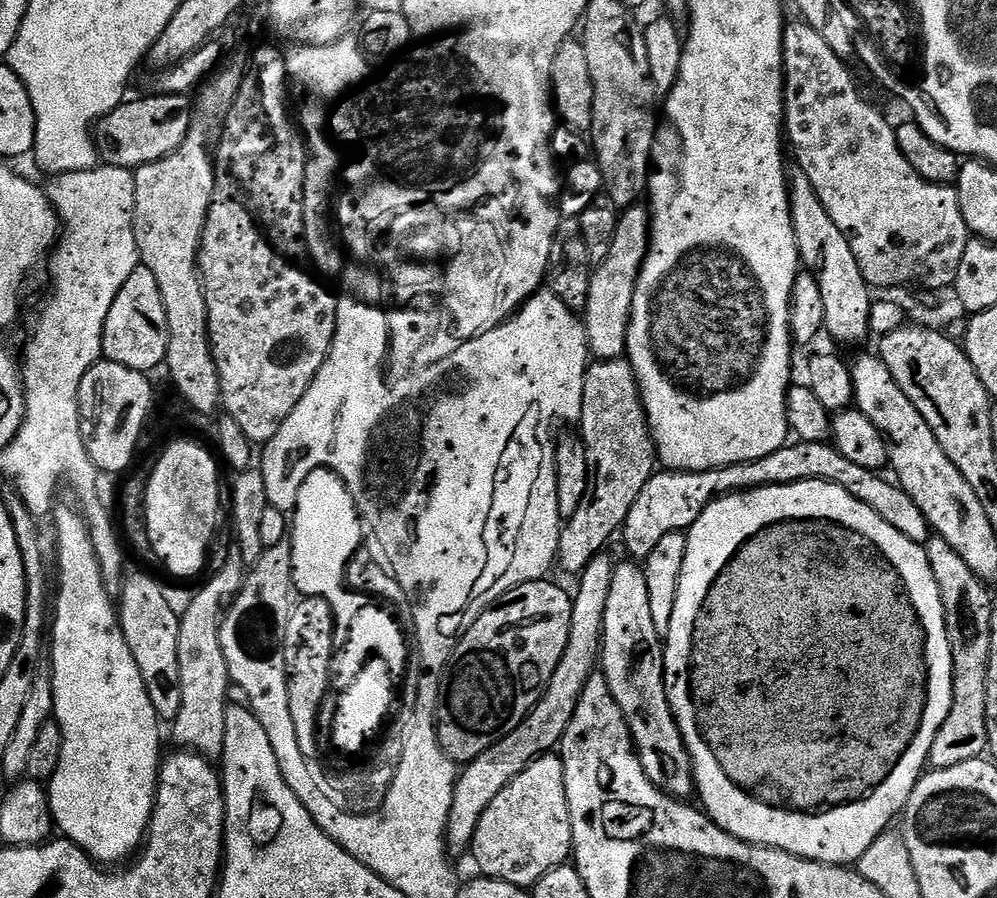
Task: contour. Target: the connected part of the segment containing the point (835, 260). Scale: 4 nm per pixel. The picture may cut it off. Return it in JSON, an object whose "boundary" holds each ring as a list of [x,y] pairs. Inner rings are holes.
{"boundary":[[[801,168],[791,169],[788,197],[801,265],[815,276],[818,290],[822,290],[827,335],[832,335],[840,344],[860,344],[870,336],[868,327],[874,296],[858,266],[858,258],[854,258],[846,234],[842,234],[842,230],[834,226],[834,218],[826,214],[826,206],[822,206],[818,194],[814,194],[814,186],[810,186],[810,178],[806,178]]]}

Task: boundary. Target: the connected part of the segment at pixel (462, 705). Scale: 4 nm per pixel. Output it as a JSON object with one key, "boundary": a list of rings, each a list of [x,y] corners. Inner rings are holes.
{"boundary":[[[545,578],[526,582],[503,593],[477,616],[452,651],[440,678],[440,694],[436,697],[436,737],[443,752],[457,765],[470,763],[482,750],[490,750],[494,742],[506,738],[546,694],[550,678],[554,678],[554,670],[558,670],[558,662],[566,650],[572,621],[569,589],[567,592],[550,581]]]}

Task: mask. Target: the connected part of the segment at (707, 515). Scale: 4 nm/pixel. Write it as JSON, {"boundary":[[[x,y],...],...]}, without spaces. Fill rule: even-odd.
{"boundary":[[[807,480],[807,481],[806,481],[806,482],[794,482],[794,483],[793,483],[793,484],[783,484],[783,485],[782,485],[782,486],[766,486],[766,487],[765,487],[765,488],[751,488],[751,490],[749,490],[749,492],[735,492],[735,493],[734,493],[734,495],[733,495],[733,496],[722,496],[722,497],[720,497],[720,499],[718,499],[718,500],[716,500],[716,501],[715,501],[715,502],[713,502],[713,504],[711,504],[711,505],[710,505],[710,506],[706,506],[706,510],[702,510],[702,518],[698,518],[698,522],[694,522],[694,526],[693,526],[693,527],[692,527],[692,528],[689,528],[689,529],[688,529],[688,531],[687,531],[687,533],[686,533],[686,535],[687,535],[687,537],[688,537],[688,541],[687,541],[687,542],[686,542],[686,562],[682,562],[682,578],[681,578],[681,579],[680,579],[680,589],[679,589],[679,590],[678,590],[678,598],[677,598],[677,600],[675,600],[675,602],[674,602],[674,615],[673,615],[673,616],[671,616],[671,618],[670,618],[670,630],[669,630],[669,631],[668,631],[668,635],[667,635],[667,637],[666,637],[666,643],[665,643],[665,644],[664,644],[664,681],[665,681],[665,682],[666,682],[666,698],[667,698],[667,699],[668,699],[668,701],[669,701],[669,702],[670,702],[670,710],[671,710],[671,711],[672,711],[672,713],[673,713],[673,714],[674,714],[674,718],[675,718],[675,719],[676,719],[676,721],[677,721],[677,722],[678,722],[678,726],[679,726],[679,727],[680,727],[680,733],[681,733],[681,734],[682,734],[682,738],[683,738],[683,739],[684,739],[684,741],[685,741],[685,742],[686,742],[686,746],[687,746],[687,747],[688,747],[688,753],[689,753],[689,754],[690,754],[690,758],[691,758],[691,759],[692,759],[692,779],[693,779],[693,781],[694,781],[694,792],[695,792],[695,795],[696,795],[696,796],[697,796],[697,797],[698,797],[698,796],[699,796],[699,795],[700,795],[700,800],[701,800],[701,802],[700,802],[700,801],[699,801],[699,803],[700,803],[700,804],[701,804],[701,805],[702,805],[702,808],[703,808],[703,811],[704,811],[704,812],[705,812],[705,813],[706,813],[706,814],[707,814],[707,816],[709,816],[709,817],[710,817],[710,819],[712,819],[712,820],[713,820],[713,821],[714,821],[714,822],[715,822],[715,823],[716,823],[716,825],[717,825],[717,826],[719,826],[719,827],[720,827],[720,829],[722,829],[722,830],[723,830],[723,831],[724,831],[724,832],[725,832],[725,833],[726,833],[726,834],[730,834],[730,835],[731,835],[731,836],[733,836],[733,838],[735,838],[735,840],[745,840],[745,842],[747,842],[747,844],[758,844],[758,845],[761,845],[761,846],[763,846],[763,847],[766,847],[766,848],[779,848],[779,849],[780,849],[780,851],[781,851],[781,852],[788,852],[788,853],[789,853],[789,854],[791,854],[791,855],[792,855],[792,856],[801,856],[801,858],[803,858],[803,860],[816,860],[816,861],[818,861],[818,863],[820,863],[820,864],[834,864],[834,865],[837,865],[837,866],[852,866],[852,865],[855,865],[855,864],[856,864],[856,863],[857,863],[857,862],[859,862],[859,861],[860,861],[860,859],[861,859],[861,858],[862,858],[862,854],[866,854],[866,850],[870,850],[870,846],[871,846],[871,845],[872,845],[872,844],[873,844],[873,842],[874,842],[874,841],[876,841],[876,840],[877,840],[877,838],[879,838],[879,836],[881,836],[881,835],[882,835],[882,834],[883,834],[883,833],[884,833],[884,832],[886,832],[886,831],[889,831],[889,828],[890,828],[890,825],[891,825],[891,824],[888,824],[888,823],[890,823],[890,822],[891,822],[891,820],[892,820],[892,819],[894,819],[894,818],[895,818],[895,816],[896,816],[896,819],[897,819],[897,817],[899,817],[899,816],[900,816],[900,815],[901,815],[901,813],[903,813],[903,810],[904,810],[904,807],[905,807],[905,806],[906,806],[906,802],[907,802],[907,801],[908,801],[908,799],[909,799],[909,798],[910,798],[910,794],[911,794],[911,793],[912,793],[912,791],[913,791],[913,790],[914,790],[914,786],[915,786],[915,785],[916,785],[916,783],[918,783],[918,782],[919,782],[919,781],[920,781],[920,778],[921,778],[921,776],[923,776],[923,775],[924,775],[924,773],[925,773],[925,771],[926,771],[926,765],[927,765],[927,764],[928,764],[928,755],[929,755],[929,754],[930,754],[930,746],[934,746],[934,738],[935,738],[935,737],[936,737],[936,735],[937,735],[937,734],[938,734],[938,730],[942,730],[942,722],[946,722],[946,714],[950,714],[950,706],[951,706],[951,705],[952,705],[952,655],[951,655],[951,654],[950,654],[950,638],[949,638],[949,637],[948,637],[948,635],[947,635],[947,634],[946,634],[946,618],[945,618],[945,617],[944,617],[944,607],[943,607],[943,606],[942,606],[942,598],[941,598],[941,597],[940,597],[940,591],[939,591],[939,590],[938,590],[938,582],[937,582],[937,581],[936,581],[936,579],[935,579],[935,578],[934,578],[934,570],[930,570],[930,562],[929,562],[929,561],[928,561],[928,553],[927,553],[927,551],[925,551],[925,549],[924,549],[924,548],[923,548],[923,547],[921,547],[921,545],[918,545],[918,544],[915,544],[915,543],[914,543],[914,542],[910,542],[910,538],[906,538],[906,537],[905,537],[905,536],[903,536],[903,535],[902,535],[902,534],[898,534],[898,530],[894,530],[894,526],[890,526],[890,522],[886,522],[886,521],[885,521],[885,520],[883,520],[883,519],[882,519],[882,518],[878,518],[878,514],[874,514],[874,510],[870,510],[870,506],[866,506],[866,505],[865,505],[865,504],[863,504],[863,503],[862,503],[862,502],[858,502],[858,498],[854,498],[854,497],[853,497],[853,496],[851,496],[851,495],[850,495],[850,494],[846,494],[846,490],[842,490],[842,486],[834,486],[834,485],[833,485],[833,484],[828,484],[828,483],[827,483],[827,482],[826,482],[826,481],[824,481],[824,480]]]}

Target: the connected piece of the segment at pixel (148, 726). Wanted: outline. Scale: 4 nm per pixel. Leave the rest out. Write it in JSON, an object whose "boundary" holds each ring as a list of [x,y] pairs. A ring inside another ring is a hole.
{"boundary":[[[72,507],[73,509],[59,508],[55,509],[57,512],[56,532],[54,531],[54,561],[56,560],[56,568],[60,571],[60,585],[57,588],[55,585],[54,588],[54,611],[50,616],[50,667],[52,685],[54,686],[54,706],[56,707],[54,719],[62,730],[62,758],[58,762],[58,770],[54,770],[51,780],[47,781],[46,784],[48,809],[51,810],[55,827],[63,839],[74,841],[97,864],[116,866],[127,861],[146,840],[148,823],[152,821],[152,808],[156,805],[156,784],[160,781],[160,765],[162,763],[160,727],[162,727],[162,721],[156,715],[154,702],[150,702],[150,694],[146,694],[146,682],[142,682],[142,673],[138,670],[138,662],[134,662],[134,654],[130,654],[130,646],[122,634],[118,608],[114,603],[113,593],[102,578],[100,563],[92,545],[92,536],[88,533],[88,523],[75,507]]]}

